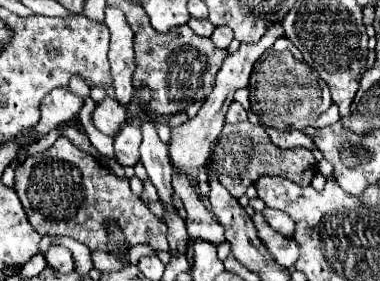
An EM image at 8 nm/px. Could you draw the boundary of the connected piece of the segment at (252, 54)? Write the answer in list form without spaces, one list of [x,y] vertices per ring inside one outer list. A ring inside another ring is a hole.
[[[274,21],[272,25],[268,25],[268,31],[256,41],[256,43],[242,43],[240,49],[236,53],[232,53],[224,65],[220,67],[218,75],[216,75],[216,85],[212,89],[212,93],[206,97],[202,109],[198,111],[196,117],[188,119],[184,125],[172,129],[172,139],[168,143],[168,149],[170,149],[170,157],[172,157],[172,163],[184,171],[184,173],[194,173],[210,155],[210,147],[212,143],[216,141],[216,137],[220,135],[220,129],[224,125],[224,115],[232,103],[232,95],[236,89],[240,87],[248,87],[248,79],[250,79],[250,71],[252,71],[252,65],[258,61],[258,57],[274,45],[274,41],[278,37],[284,37],[284,27],[280,21]]]

